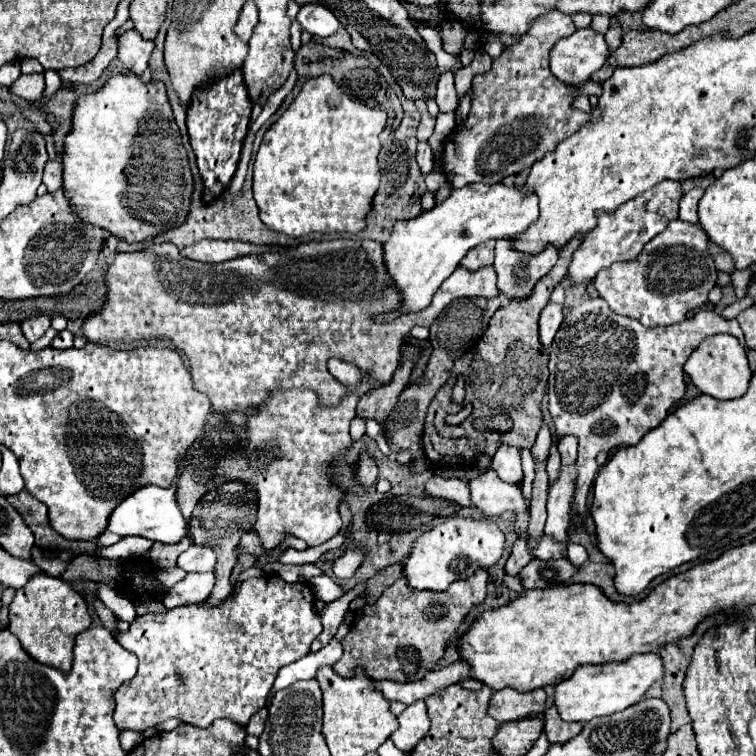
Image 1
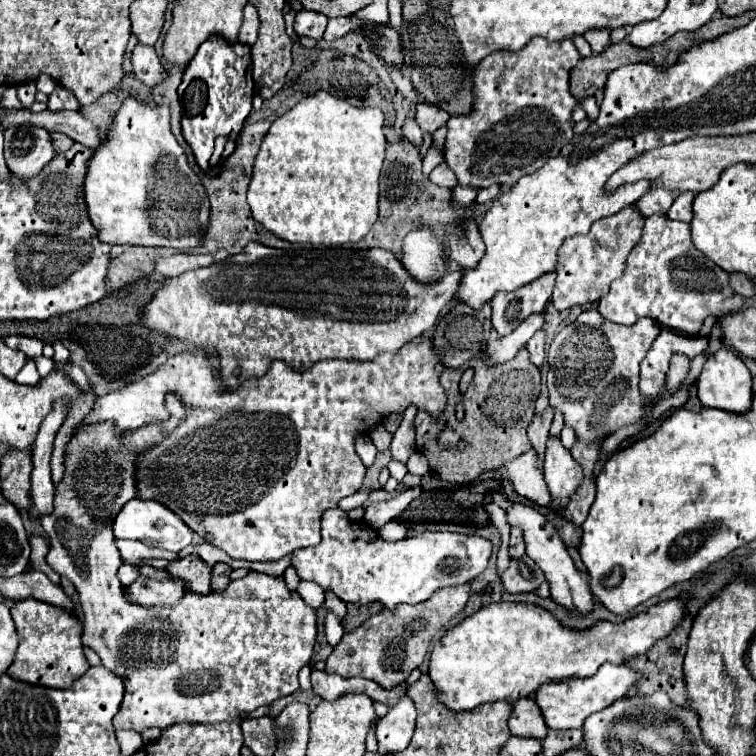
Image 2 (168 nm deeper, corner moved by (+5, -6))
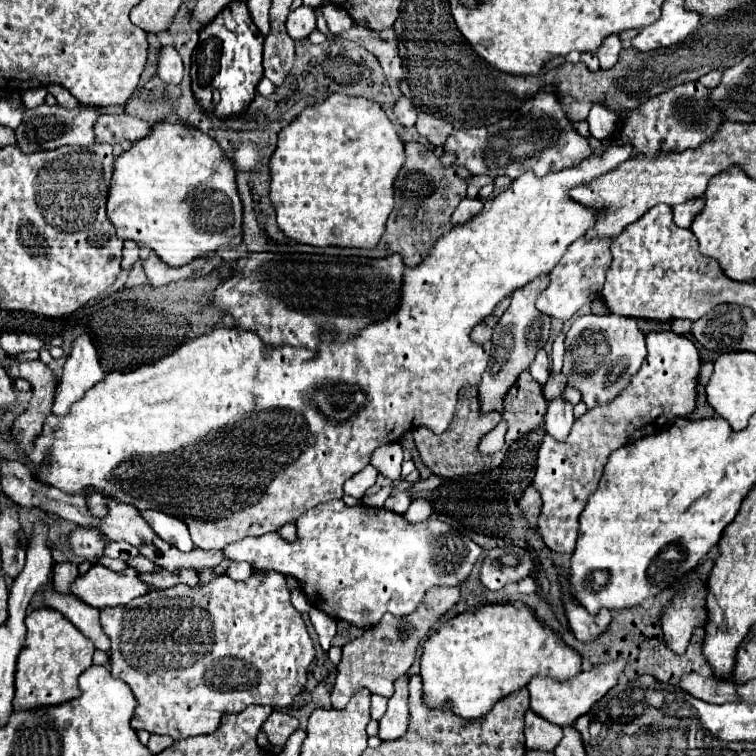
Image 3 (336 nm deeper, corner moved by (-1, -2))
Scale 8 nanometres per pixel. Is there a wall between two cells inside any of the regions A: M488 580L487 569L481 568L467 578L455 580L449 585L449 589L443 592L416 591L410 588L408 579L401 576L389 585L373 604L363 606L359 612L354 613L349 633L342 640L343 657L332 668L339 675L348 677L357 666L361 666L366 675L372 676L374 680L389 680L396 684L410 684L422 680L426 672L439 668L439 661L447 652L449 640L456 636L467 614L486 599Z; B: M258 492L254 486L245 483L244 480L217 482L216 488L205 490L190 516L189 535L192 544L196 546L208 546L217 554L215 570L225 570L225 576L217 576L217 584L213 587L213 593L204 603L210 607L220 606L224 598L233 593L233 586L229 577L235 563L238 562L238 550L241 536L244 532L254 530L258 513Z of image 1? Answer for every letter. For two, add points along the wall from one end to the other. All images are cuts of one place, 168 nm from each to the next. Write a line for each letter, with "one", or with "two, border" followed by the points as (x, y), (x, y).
A: one
B: one

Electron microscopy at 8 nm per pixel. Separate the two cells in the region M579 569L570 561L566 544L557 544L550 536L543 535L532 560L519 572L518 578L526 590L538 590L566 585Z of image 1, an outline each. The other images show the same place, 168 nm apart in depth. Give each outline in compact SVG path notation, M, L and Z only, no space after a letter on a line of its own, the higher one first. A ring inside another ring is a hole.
M543 535L542 539L538 541L536 549L534 549L534 558L538 560L555 560L568 556L566 551L566 544L557 544L550 536Z
M569 555L555 560L532 560L519 572L518 578L526 590L538 590L566 585L575 574L578 574L580 567L570 561Z

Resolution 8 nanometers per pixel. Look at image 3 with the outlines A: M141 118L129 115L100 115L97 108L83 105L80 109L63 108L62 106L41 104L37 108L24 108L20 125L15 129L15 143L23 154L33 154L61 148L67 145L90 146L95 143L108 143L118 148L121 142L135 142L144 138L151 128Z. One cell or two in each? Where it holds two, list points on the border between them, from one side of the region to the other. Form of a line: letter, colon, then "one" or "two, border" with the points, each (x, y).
A: two, border (99, 114), (92, 125), (95, 142)

